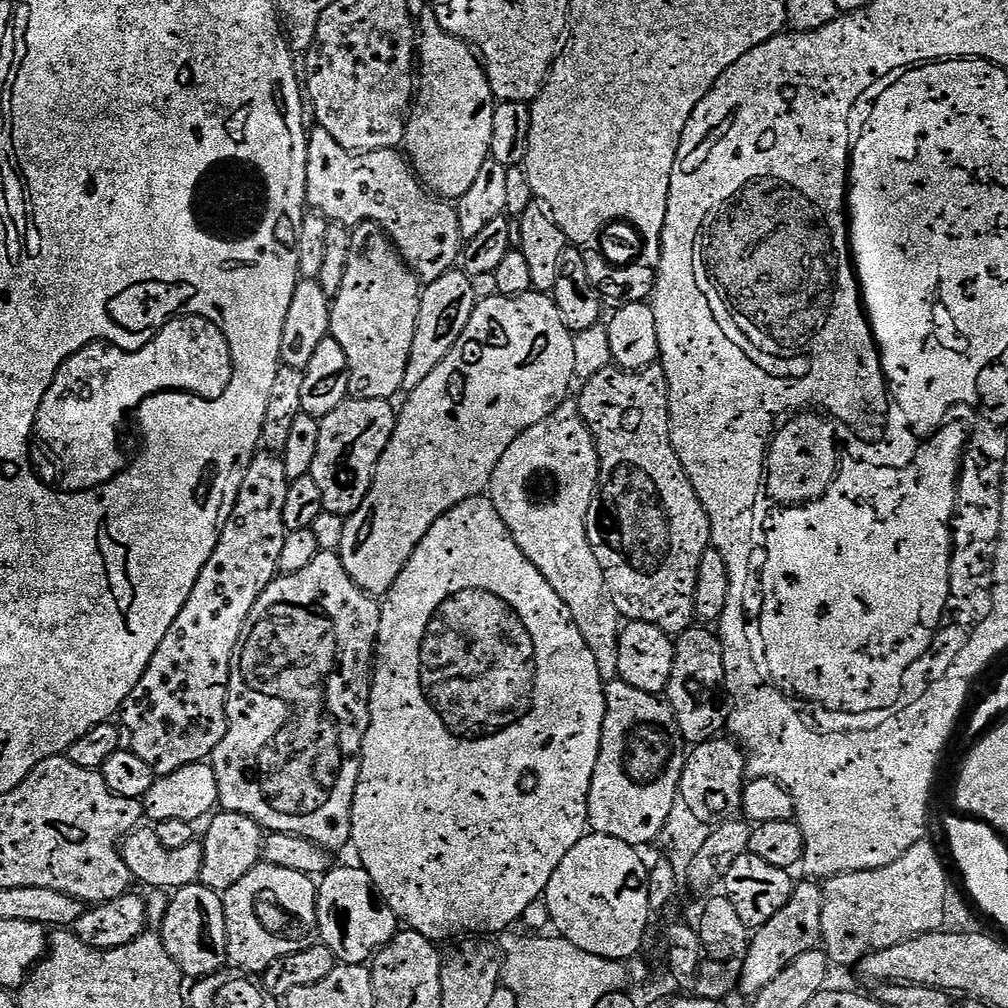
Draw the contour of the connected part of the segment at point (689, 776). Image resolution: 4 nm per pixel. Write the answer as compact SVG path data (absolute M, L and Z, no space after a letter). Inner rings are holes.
M717 738L695 745L685 761L678 793L681 803L701 822L711 826L729 819L741 809L746 785L747 755L735 741L724 739Z

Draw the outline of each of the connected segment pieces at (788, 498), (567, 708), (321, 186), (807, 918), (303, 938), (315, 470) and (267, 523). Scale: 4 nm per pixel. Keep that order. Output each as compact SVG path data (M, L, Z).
M796 414L784 429L777 431L770 441L766 457L766 492L780 506L808 504L824 493L834 482L836 461L836 432L833 421L820 416Z
M484 494L471 496L466 502L454 506L446 514L442 514L442 518L438 518L438 522L434 522L434 526L430 526L426 538L422 538L422 542L414 550L410 562L406 562L402 574L398 574L394 586L382 600L380 629L378 630L376 651L374 653L374 679L372 693L370 694L370 722L366 730L364 751L360 762L360 781L356 787L354 806L352 807L351 847L353 849L356 847L356 852L360 855L359 863L370 874L372 887L376 889L379 899L387 904L388 909L396 915L397 921L401 925L407 926L411 931L422 934L426 939L433 942L441 942L440 940L446 939L447 936L460 938L465 934L472 938L484 938L489 934L504 934L508 932L513 927L512 923L515 920L517 923L523 917L526 906L530 906L530 902L543 897L554 870L558 870L558 862L562 862L562 858L566 858L566 854L570 854L570 850L574 850L574 846L586 835L590 828L588 823L588 799L590 798L590 786L594 778L594 770L598 766L598 756L602 746L602 726L604 725L606 706L608 705L604 697L605 691L606 684L600 678L598 662L594 658L594 654L590 650L582 630L576 625L576 619L573 618L572 611L566 606L566 602L562 602L562 598L556 593L554 586L550 586L550 582L546 582L546 578L537 570L534 562L530 562L530 558L526 558L526 554L522 554L518 542L514 542L506 522L502 522L502 514L498 514L492 499Z
M313 127L308 137L308 204L332 222L377 220L377 225L386 226L393 243L421 281L442 278L461 259L461 213L449 201L429 192L397 149L347 152L324 128Z
M804 878L801 884L799 881L793 887L790 902L786 902L786 906L782 906L782 910L778 914L774 914L774 918L770 918L770 922L766 922L761 928L755 929L748 945L748 955L742 960L738 985L739 995L755 998L759 992L766 990L766 986L770 986L770 982L774 982L774 978L778 978L778 974L782 974L782 970L786 970L786 966L790 966L790 962L794 962L794 958L806 954L811 948L817 947L821 943L823 905L824 894L821 885L815 879Z
M267 862L255 864L246 874L222 893L228 958L237 969L251 974L262 974L278 958L294 954L317 943L320 927L316 913L315 879L298 870L286 870Z
M343 400L330 414L319 417L318 454L310 475L322 490L324 510L349 517L366 498L382 454L388 449L398 415L387 400Z
M257 451L246 470L246 478L242 478L232 513L223 521L220 541L216 543L210 562L206 562L202 574L198 574L198 582L194 582L194 590L190 598L186 598L182 614L174 618L174 626L166 630L166 638L158 646L154 658L150 658L138 686L134 686L134 690L126 698L122 717L124 716L125 724L123 727L126 732L128 727L128 732L132 735L131 751L136 752L138 758L146 762L146 766L154 769L157 777L168 776L182 766L207 761L226 734L228 683L234 650L238 646L242 626L250 610L254 610L254 602L258 602L266 586L270 586L280 572L282 542L286 542L289 534L282 518L289 483L283 459L275 452Z

